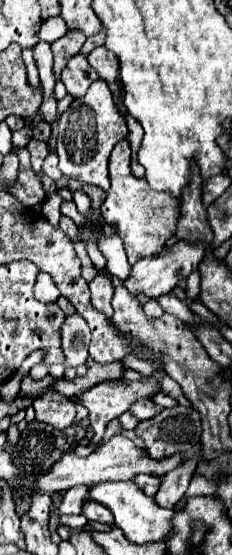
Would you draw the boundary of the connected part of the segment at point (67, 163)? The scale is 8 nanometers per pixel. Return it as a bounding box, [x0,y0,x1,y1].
[57,79,127,191]

